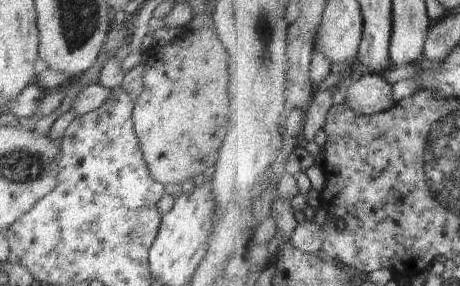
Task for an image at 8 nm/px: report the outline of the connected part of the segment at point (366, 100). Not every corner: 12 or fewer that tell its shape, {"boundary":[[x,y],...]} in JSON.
{"boundary":[[364,74],[346,102],[357,114],[386,112],[398,104],[383,75]]}

